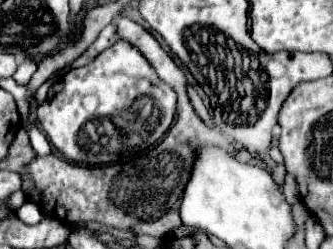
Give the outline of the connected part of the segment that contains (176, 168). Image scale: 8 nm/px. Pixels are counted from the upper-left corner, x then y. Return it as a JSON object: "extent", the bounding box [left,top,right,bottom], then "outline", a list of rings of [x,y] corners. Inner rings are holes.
{"extent":[25,17,241,231],"outline":[[[119,17],[117,21],[117,33],[121,39],[129,41],[131,45],[135,45],[147,59],[149,63],[155,67],[157,75],[171,83],[171,87],[175,87],[179,101],[177,101],[177,119],[173,123],[173,127],[167,131],[167,135],[163,137],[163,141],[159,145],[155,145],[149,151],[149,157],[143,157],[143,167],[141,165],[99,165],[99,167],[85,167],[85,165],[77,165],[71,163],[55,153],[51,155],[37,155],[33,161],[29,161],[25,165],[25,171],[35,187],[35,191],[41,195],[39,197],[39,205],[45,211],[47,217],[55,217],[63,223],[67,223],[69,227],[77,227],[79,223],[89,223],[89,221],[97,221],[101,225],[113,227],[113,229],[121,229],[121,231],[129,231],[133,225],[143,223],[143,221],[157,221],[159,217],[165,215],[165,211],[169,211],[177,199],[181,199],[193,165],[195,165],[195,155],[199,149],[203,147],[225,147],[229,149],[235,157],[239,157],[241,153],[227,141],[227,137],[221,131],[215,131],[211,127],[207,127],[193,111],[189,97],[185,93],[185,75],[183,71],[175,65],[175,61],[169,57],[167,51],[163,51],[163,47],[157,43],[157,39],[145,31],[141,25],[133,23],[131,19]]]}

